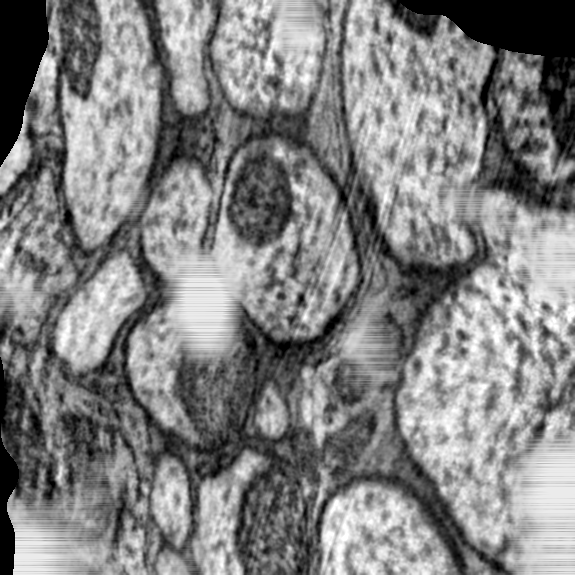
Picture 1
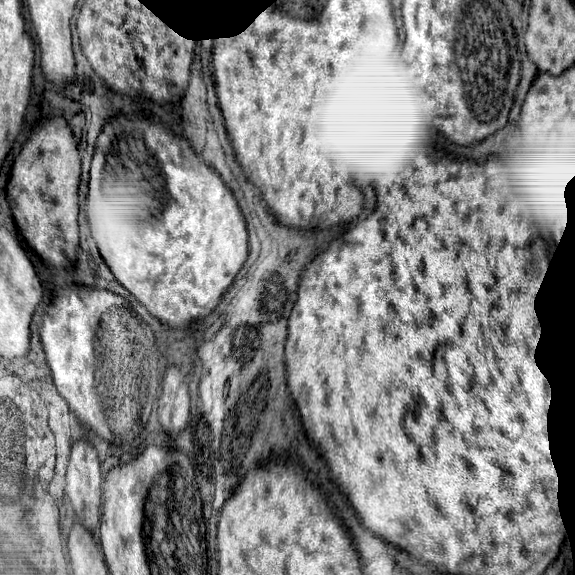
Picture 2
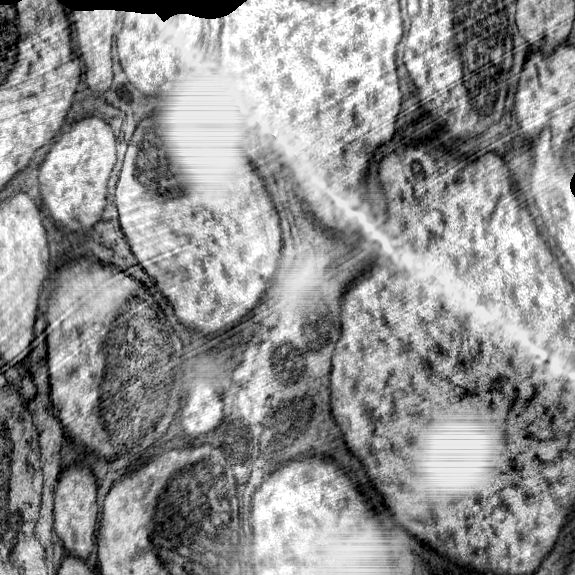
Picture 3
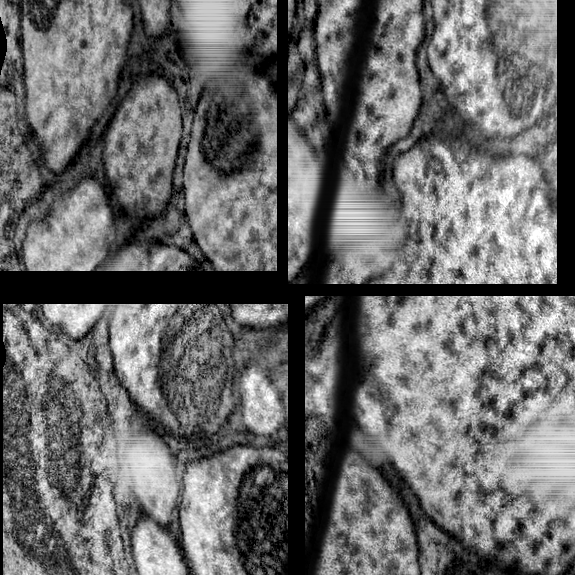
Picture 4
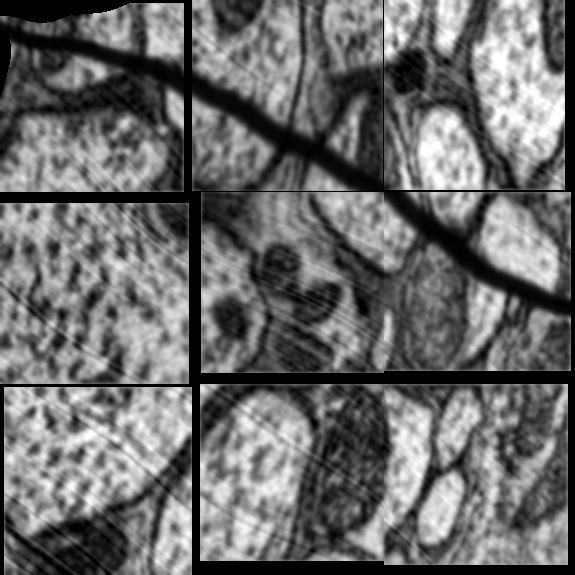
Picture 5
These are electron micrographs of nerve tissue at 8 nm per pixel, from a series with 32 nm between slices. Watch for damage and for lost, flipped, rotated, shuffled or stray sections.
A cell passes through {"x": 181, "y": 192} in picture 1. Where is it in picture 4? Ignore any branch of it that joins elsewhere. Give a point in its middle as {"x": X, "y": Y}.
{"x": 143, "y": 141}

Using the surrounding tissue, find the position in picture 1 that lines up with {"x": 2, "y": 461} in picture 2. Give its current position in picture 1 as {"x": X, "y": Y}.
{"x": 85, "y": 488}

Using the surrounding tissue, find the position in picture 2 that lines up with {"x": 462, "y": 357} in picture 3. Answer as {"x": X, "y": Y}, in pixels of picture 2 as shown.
{"x": 413, "y": 312}

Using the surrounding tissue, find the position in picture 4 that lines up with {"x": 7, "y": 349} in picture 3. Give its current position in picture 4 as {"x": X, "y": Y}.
{"x": 69, "y": 331}

